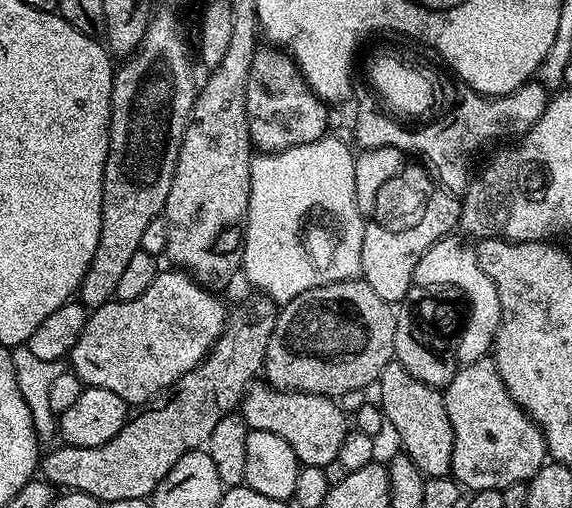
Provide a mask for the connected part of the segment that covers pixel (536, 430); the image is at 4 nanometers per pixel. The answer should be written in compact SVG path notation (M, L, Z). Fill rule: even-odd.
M485 357L474 363L459 366L452 381L444 389L448 421L452 421L454 444L452 445L452 465L450 470L453 478L467 492L496 489L503 491L508 485L526 483L537 473L543 463L547 462L546 438L534 420L526 414L526 410L508 393L498 370L494 368L494 360Z

